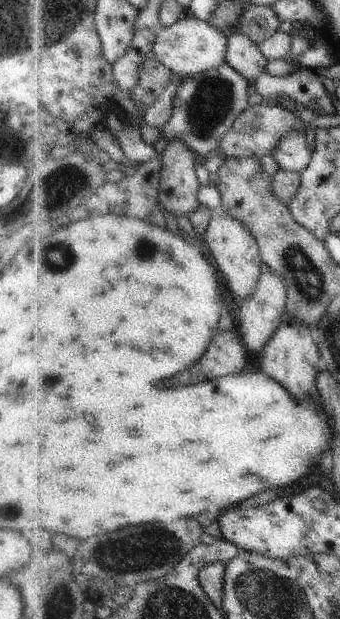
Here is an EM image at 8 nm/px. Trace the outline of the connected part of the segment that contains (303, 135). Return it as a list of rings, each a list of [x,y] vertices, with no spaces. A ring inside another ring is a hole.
[[[292,130],[274,152],[282,169],[304,174],[312,164],[314,150],[306,131],[308,130]]]

